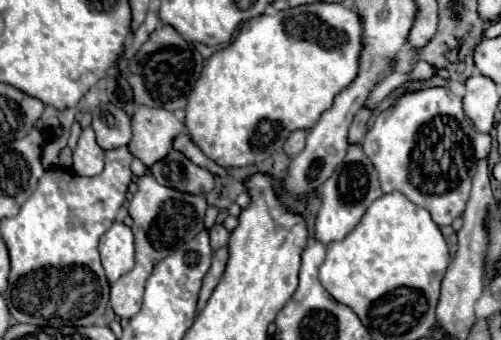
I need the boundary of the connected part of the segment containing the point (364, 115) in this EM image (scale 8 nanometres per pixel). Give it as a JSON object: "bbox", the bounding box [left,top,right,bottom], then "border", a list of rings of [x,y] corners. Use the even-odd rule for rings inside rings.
{"bbox":[348,108,372,146],"border":[[[362,108],[356,116],[354,116],[354,122],[350,124],[350,130],[348,130],[348,142],[350,144],[356,144],[360,146],[362,140],[364,140],[364,134],[366,134],[366,124],[368,124],[368,118],[372,116],[370,110]]]}

